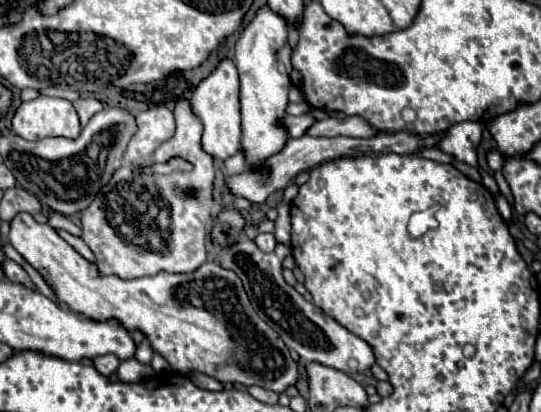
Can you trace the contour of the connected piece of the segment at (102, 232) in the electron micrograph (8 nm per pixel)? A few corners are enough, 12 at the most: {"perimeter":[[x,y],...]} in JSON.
{"perimeter":[[188,98],[148,160],[82,212],[98,272],[122,280],[206,262],[214,162]]}

